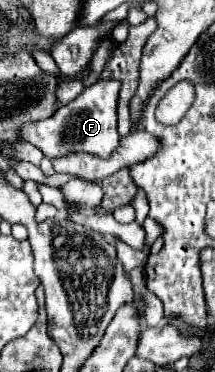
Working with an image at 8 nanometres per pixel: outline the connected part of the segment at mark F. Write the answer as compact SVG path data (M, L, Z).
M113 80L87 86L75 100L61 106L57 114L53 114L51 118L41 122L31 122L29 126L25 126L25 142L31 142L33 146L37 146L47 158L59 158L75 152L109 158L111 152L119 146L119 134L117 134L119 86L121 84Z

